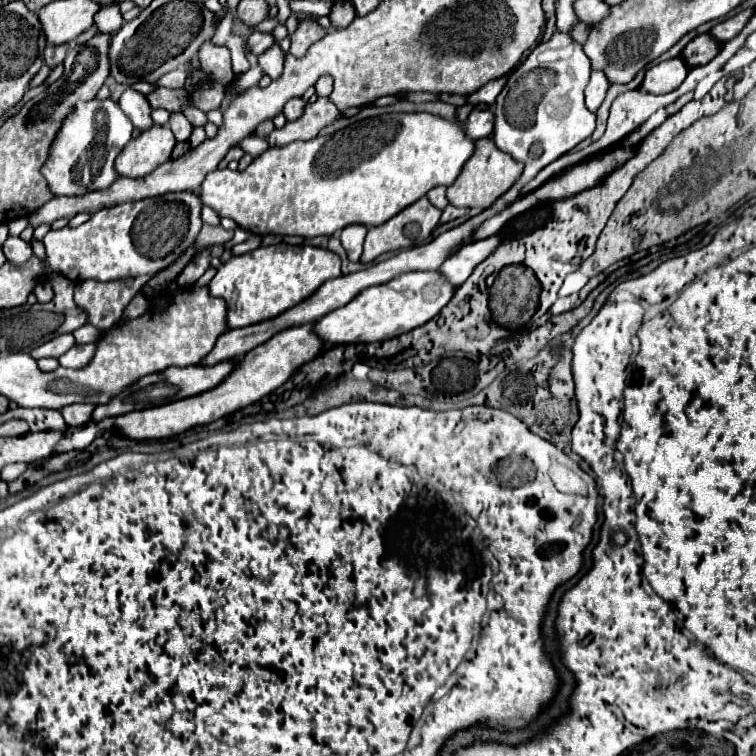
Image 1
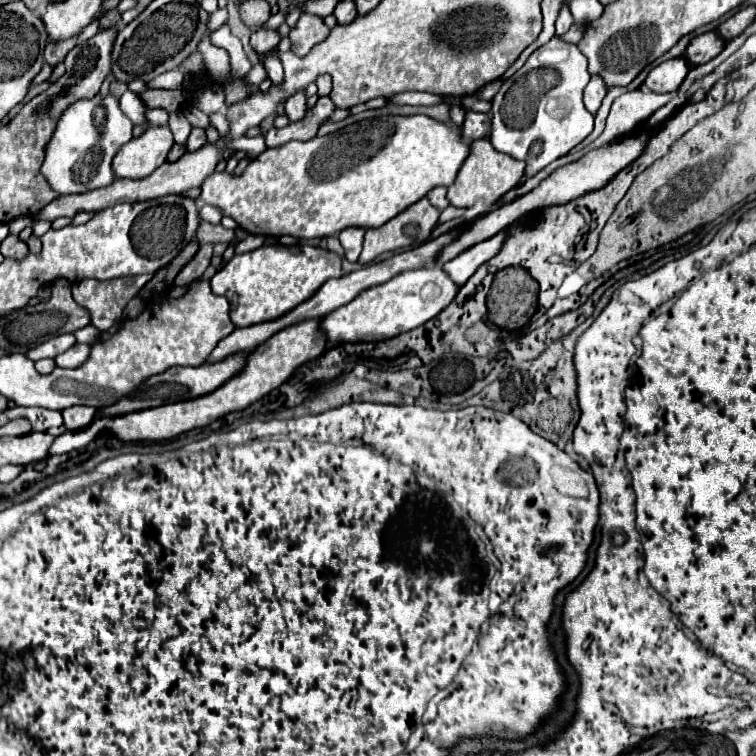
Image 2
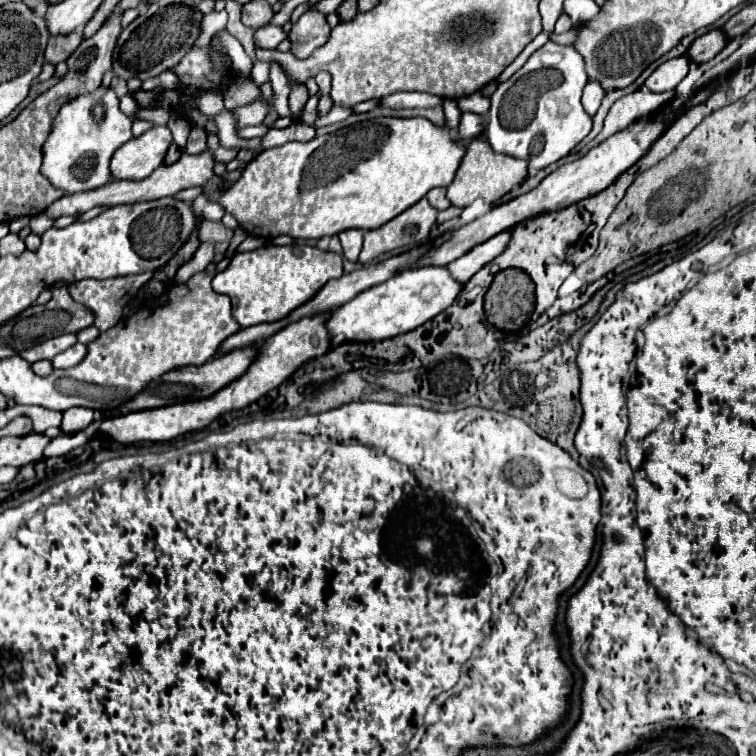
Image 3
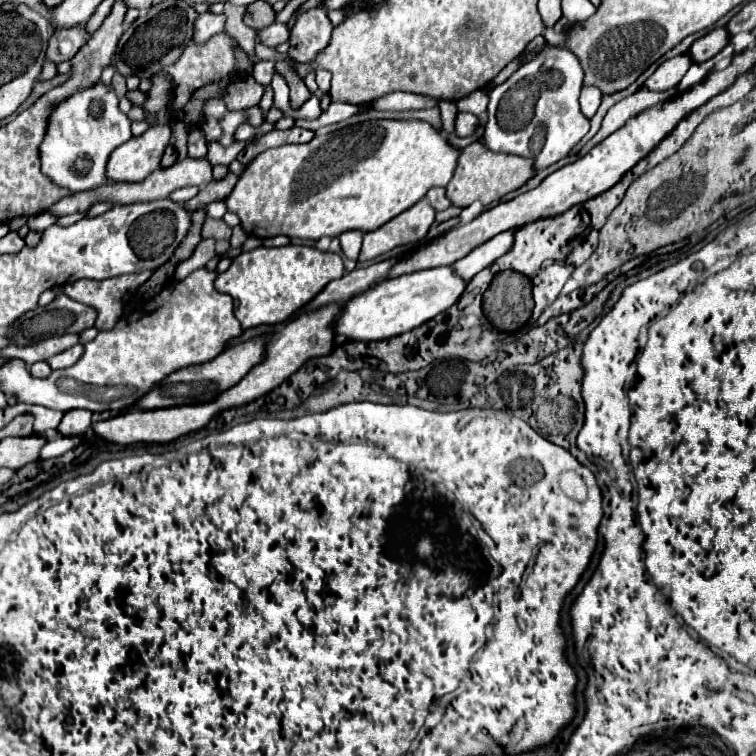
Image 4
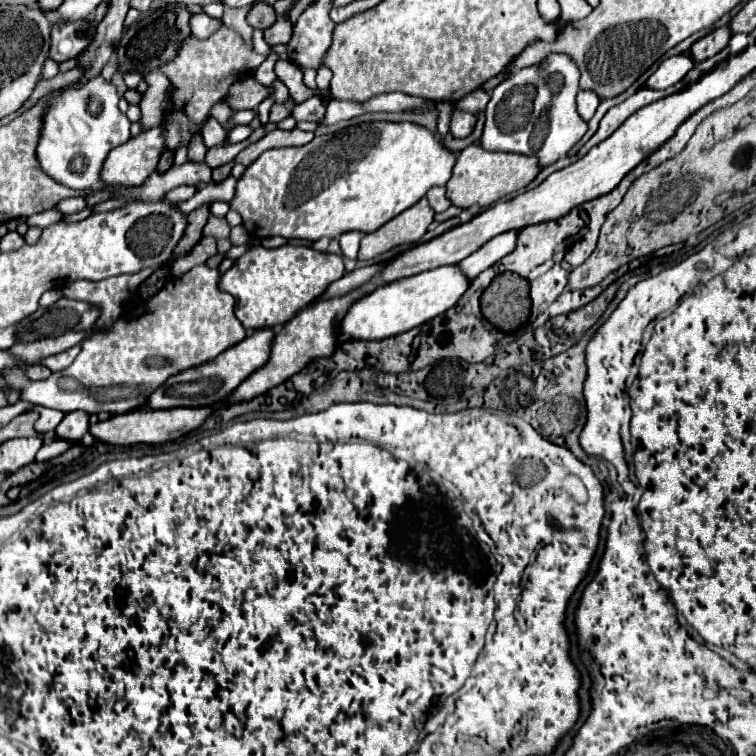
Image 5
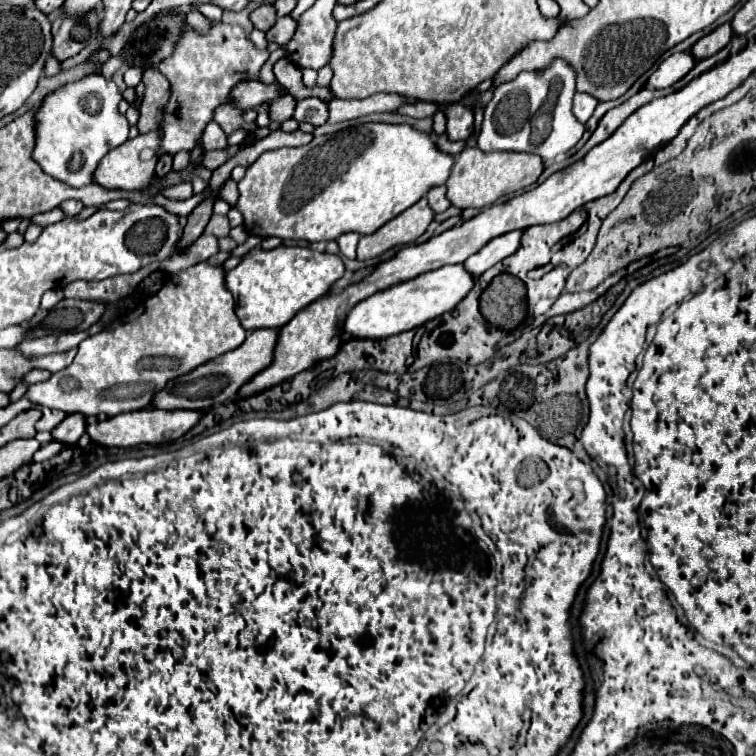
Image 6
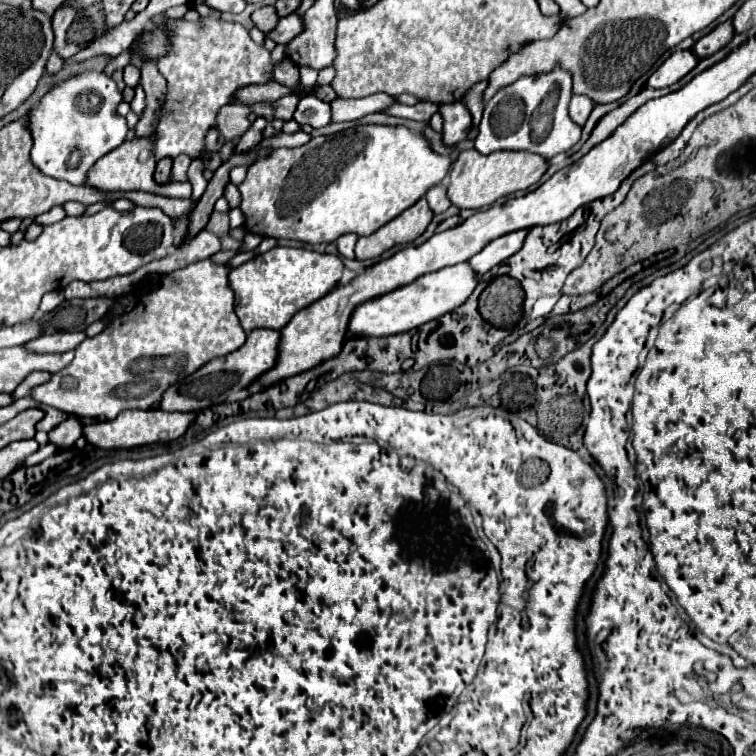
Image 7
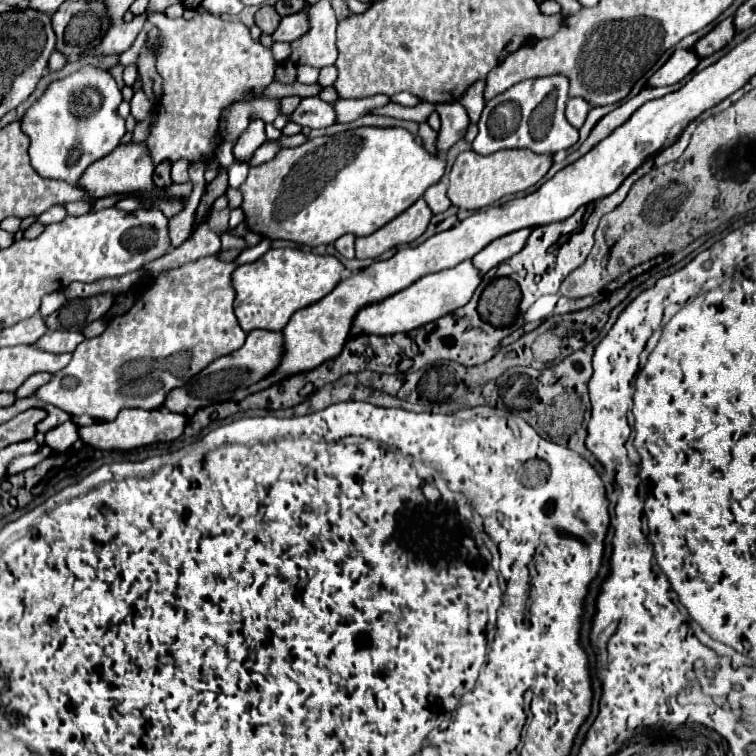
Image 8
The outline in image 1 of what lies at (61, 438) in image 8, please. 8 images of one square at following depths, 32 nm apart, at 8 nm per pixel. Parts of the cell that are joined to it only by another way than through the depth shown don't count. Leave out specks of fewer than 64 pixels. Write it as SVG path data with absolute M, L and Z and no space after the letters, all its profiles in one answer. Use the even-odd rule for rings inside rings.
M70 404L70 406L64 406L60 412L68 426L82 426L90 420L92 410L94 410L94 404Z

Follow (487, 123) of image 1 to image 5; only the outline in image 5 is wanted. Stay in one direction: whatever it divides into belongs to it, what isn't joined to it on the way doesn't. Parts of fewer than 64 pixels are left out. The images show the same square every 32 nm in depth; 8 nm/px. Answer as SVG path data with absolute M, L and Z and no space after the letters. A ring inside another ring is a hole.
M454 110L452 114L452 124L450 124L450 130L456 138L466 138L472 134L476 126L476 116L470 114L470 112L462 112L462 110Z

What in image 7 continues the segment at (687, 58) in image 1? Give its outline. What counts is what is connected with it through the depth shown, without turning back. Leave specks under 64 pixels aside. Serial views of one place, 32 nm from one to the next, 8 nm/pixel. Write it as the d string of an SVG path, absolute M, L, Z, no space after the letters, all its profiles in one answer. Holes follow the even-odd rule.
M726 20L724 24L716 26L710 34L706 34L704 38L700 38L700 40L694 44L692 52L694 52L700 60L702 60L702 58L708 58L708 56L716 54L720 48L724 48L724 46L732 40L732 36L734 36L732 22Z

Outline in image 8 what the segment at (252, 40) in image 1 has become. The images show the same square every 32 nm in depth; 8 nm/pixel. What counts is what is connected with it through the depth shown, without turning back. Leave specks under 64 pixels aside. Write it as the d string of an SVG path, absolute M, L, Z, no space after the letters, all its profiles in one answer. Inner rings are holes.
M296 12L290 16L284 16L278 24L278 28L272 34L274 42L292 42L300 38L308 30L308 16L306 12Z

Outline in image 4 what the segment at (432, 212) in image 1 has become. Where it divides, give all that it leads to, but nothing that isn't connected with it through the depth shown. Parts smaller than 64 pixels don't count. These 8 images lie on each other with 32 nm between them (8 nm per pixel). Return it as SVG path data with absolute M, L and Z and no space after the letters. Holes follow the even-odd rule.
M422 198L412 208L404 210L402 214L398 214L396 218L380 226L378 230L366 232L358 260L368 262L396 246L420 244L426 238L434 222L434 216L436 216L436 210L428 204L426 198Z

